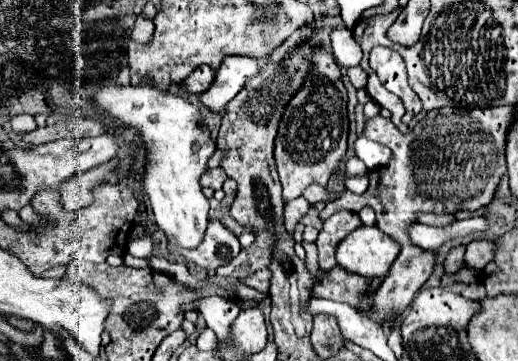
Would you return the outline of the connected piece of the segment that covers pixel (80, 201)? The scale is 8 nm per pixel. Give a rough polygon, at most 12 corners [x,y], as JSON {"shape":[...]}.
{"shape":[[116,160],[60,186],[66,210],[90,204],[92,188],[116,178]]}

